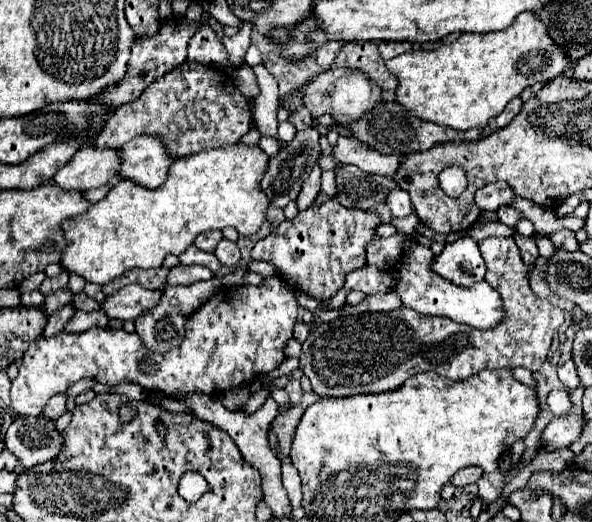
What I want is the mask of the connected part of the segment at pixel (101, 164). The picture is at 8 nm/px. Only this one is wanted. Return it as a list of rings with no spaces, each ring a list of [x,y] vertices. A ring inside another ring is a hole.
[[[82,146],[74,158],[52,178],[64,190],[90,190],[104,186],[120,170],[118,148]]]

